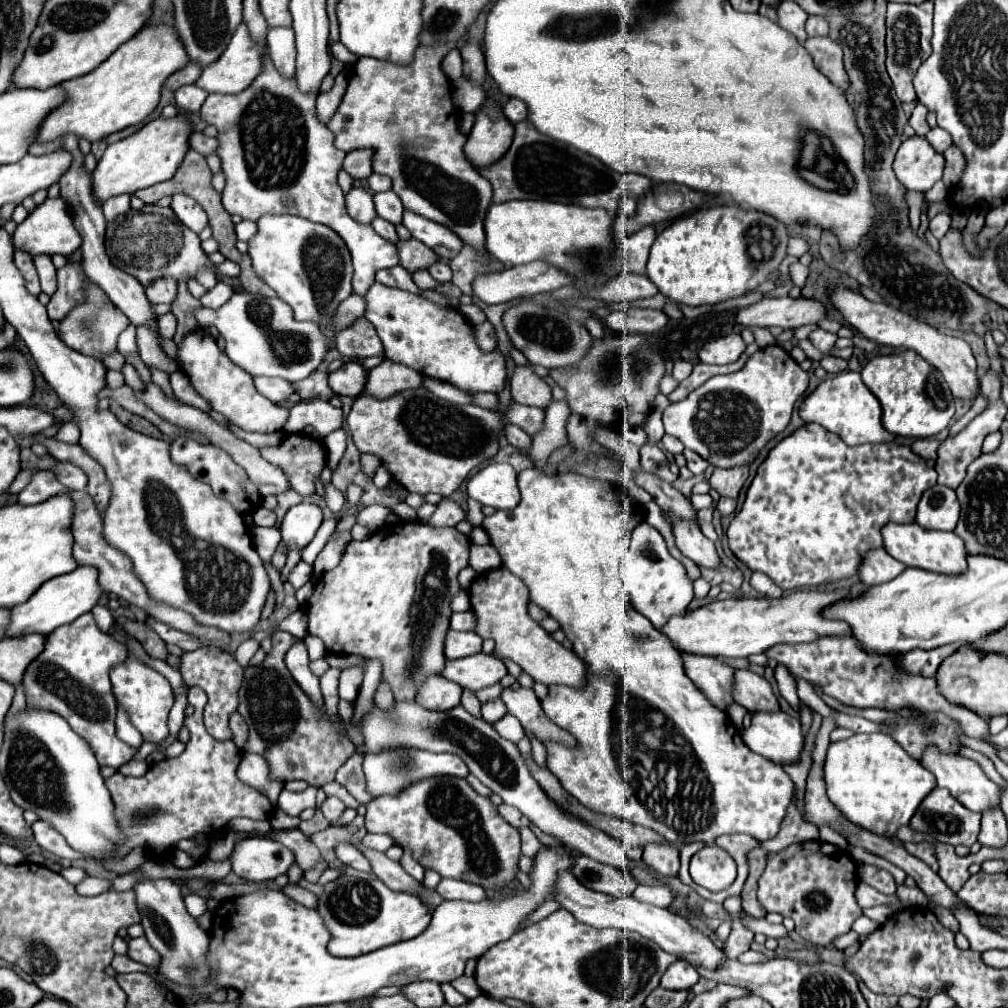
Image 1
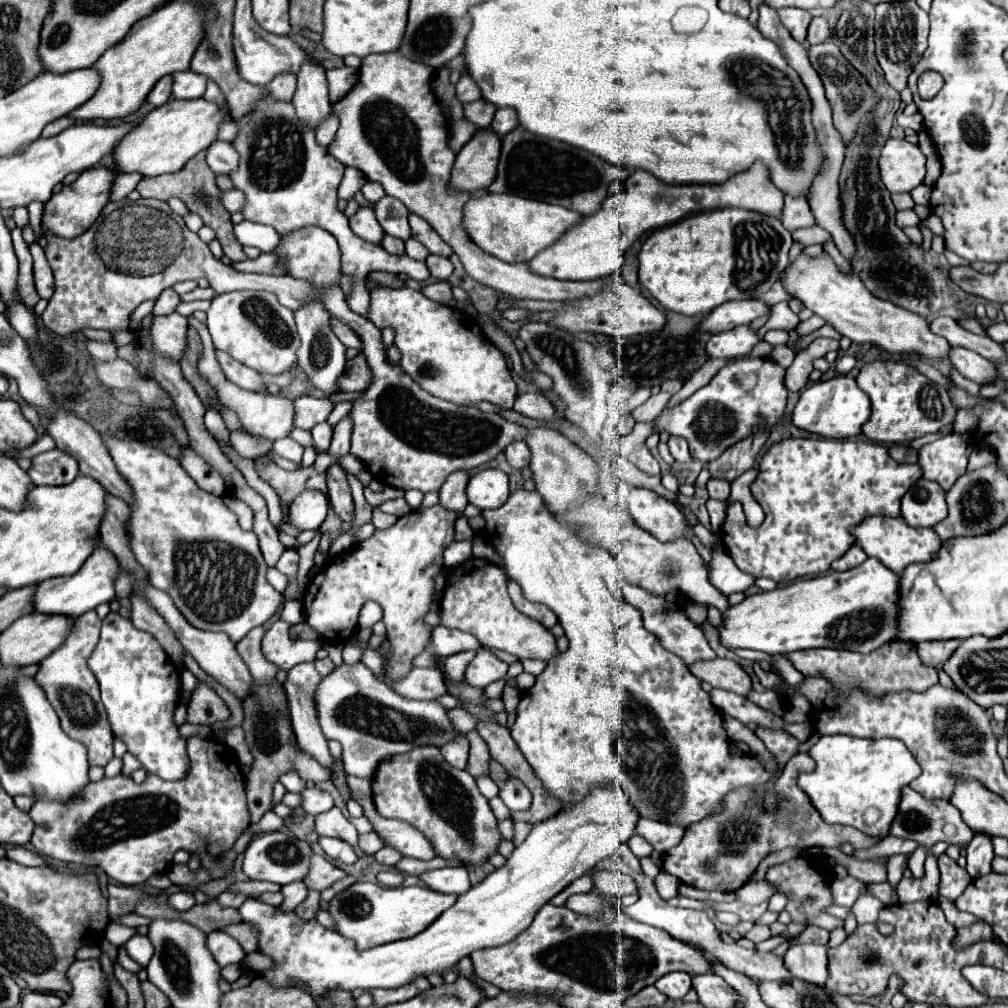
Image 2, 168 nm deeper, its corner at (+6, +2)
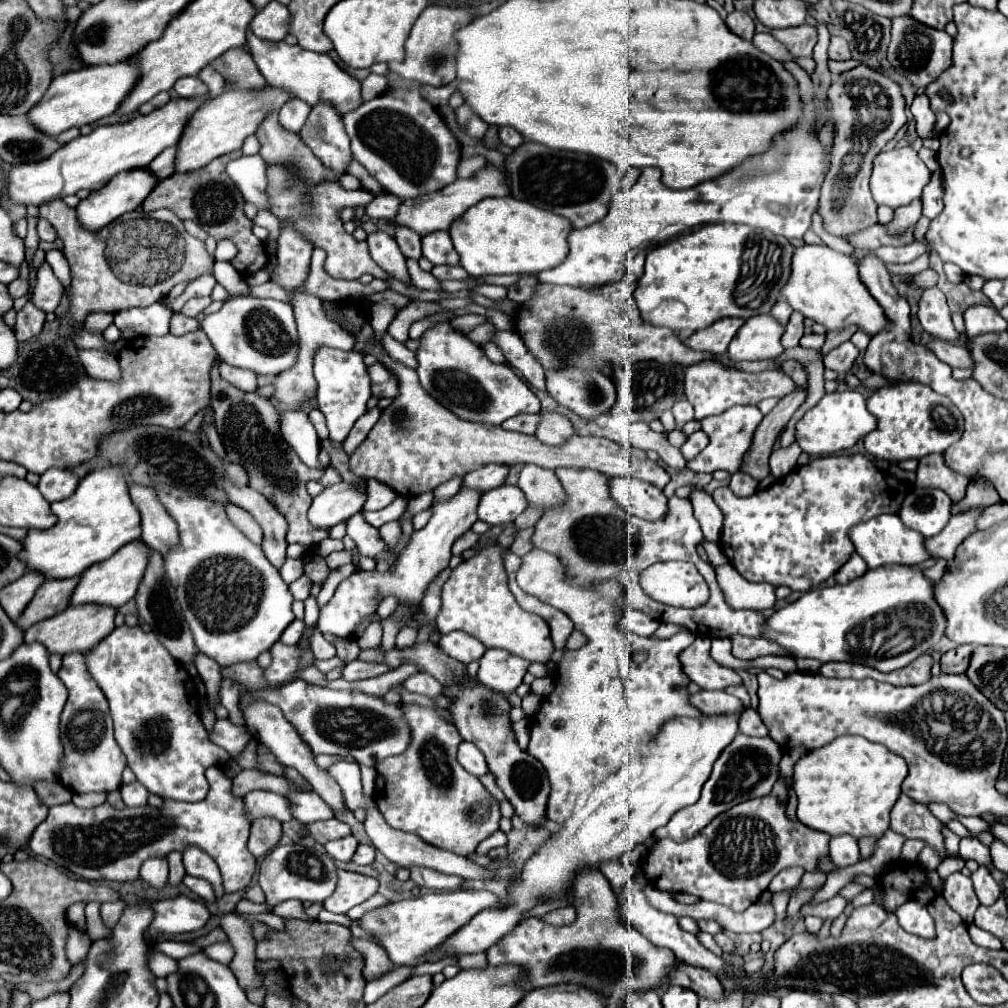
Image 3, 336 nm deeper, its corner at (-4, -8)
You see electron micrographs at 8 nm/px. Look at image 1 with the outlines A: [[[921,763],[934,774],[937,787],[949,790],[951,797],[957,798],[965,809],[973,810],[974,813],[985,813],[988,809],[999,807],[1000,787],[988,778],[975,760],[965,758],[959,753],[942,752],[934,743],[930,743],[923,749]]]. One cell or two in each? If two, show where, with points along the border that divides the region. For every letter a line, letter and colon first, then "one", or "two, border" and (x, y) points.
A: one

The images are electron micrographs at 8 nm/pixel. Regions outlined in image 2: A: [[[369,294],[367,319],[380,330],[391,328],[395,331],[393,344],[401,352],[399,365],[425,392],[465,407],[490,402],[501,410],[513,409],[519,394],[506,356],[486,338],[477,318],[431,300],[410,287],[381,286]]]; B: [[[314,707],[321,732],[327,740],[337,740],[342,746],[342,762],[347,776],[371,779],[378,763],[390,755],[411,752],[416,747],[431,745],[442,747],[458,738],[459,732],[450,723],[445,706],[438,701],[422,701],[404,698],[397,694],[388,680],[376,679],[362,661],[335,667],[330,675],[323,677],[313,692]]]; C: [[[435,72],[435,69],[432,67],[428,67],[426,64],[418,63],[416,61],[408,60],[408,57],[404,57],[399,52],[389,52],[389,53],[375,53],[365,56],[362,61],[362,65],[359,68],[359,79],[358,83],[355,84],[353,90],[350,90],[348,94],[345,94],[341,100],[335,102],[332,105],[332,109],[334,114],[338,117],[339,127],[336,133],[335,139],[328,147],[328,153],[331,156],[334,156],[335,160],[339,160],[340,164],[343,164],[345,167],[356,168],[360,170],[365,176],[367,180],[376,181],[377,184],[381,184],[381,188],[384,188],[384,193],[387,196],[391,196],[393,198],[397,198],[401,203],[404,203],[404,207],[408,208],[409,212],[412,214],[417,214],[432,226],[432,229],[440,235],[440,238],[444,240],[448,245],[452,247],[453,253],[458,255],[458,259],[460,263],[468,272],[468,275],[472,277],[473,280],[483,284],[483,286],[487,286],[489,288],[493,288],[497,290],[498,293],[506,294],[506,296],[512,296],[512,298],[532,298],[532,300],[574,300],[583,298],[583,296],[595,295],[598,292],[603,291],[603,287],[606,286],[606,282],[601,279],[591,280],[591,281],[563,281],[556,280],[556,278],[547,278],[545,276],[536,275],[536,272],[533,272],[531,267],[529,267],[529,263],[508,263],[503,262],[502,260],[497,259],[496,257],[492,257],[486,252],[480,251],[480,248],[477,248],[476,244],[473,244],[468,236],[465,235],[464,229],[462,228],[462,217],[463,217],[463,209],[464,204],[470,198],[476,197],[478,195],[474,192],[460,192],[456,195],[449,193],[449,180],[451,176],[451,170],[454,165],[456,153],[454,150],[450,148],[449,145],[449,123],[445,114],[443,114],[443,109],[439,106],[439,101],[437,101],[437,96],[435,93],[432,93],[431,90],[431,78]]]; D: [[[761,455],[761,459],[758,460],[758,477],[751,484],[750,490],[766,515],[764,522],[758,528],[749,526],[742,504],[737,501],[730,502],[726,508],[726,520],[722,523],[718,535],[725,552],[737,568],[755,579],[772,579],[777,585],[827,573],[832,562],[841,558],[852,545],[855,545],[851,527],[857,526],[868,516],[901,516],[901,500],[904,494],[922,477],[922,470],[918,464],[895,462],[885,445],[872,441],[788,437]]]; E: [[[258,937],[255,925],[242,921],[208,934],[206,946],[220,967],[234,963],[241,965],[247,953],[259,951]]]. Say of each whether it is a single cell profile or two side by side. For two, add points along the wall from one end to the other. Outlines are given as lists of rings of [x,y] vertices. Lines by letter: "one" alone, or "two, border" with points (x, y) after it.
A: one
B: one
C: one
D: one
E: two, border (222, 931), (231, 935), (247, 952)

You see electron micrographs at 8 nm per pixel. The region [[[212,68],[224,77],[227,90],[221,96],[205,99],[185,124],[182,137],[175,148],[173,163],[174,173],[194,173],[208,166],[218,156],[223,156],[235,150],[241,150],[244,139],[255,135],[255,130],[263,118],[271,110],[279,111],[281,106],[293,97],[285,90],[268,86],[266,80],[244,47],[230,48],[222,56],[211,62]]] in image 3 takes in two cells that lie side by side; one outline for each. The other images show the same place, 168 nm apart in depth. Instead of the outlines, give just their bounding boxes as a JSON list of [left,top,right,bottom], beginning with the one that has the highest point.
[[211,47,268,92],[173,86,293,173]]

